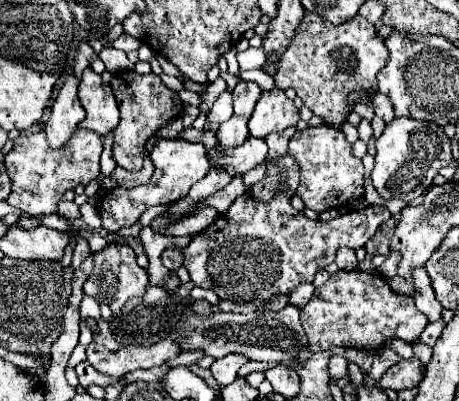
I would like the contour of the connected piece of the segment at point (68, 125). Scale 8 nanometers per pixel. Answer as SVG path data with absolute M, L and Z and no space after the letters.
M68 75L68 79L64 81L62 89L58 91L52 103L52 113L44 129L48 143L54 149L62 149L70 141L70 135L78 129L80 121L86 117L84 109L80 107L76 91L78 91L78 79L74 75Z

